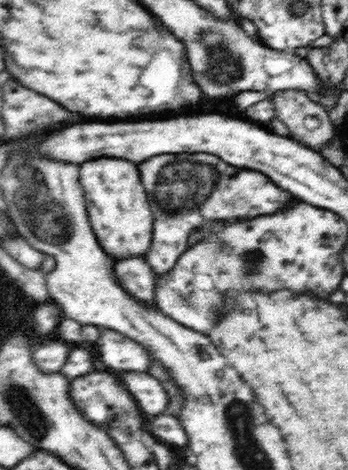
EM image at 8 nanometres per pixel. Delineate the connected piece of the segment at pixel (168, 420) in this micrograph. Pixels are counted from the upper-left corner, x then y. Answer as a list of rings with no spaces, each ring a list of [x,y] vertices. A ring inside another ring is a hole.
[[[160,414],[146,416],[147,430],[157,441],[165,443],[167,446],[174,444],[178,448],[187,448],[187,433],[179,419],[174,415]]]

